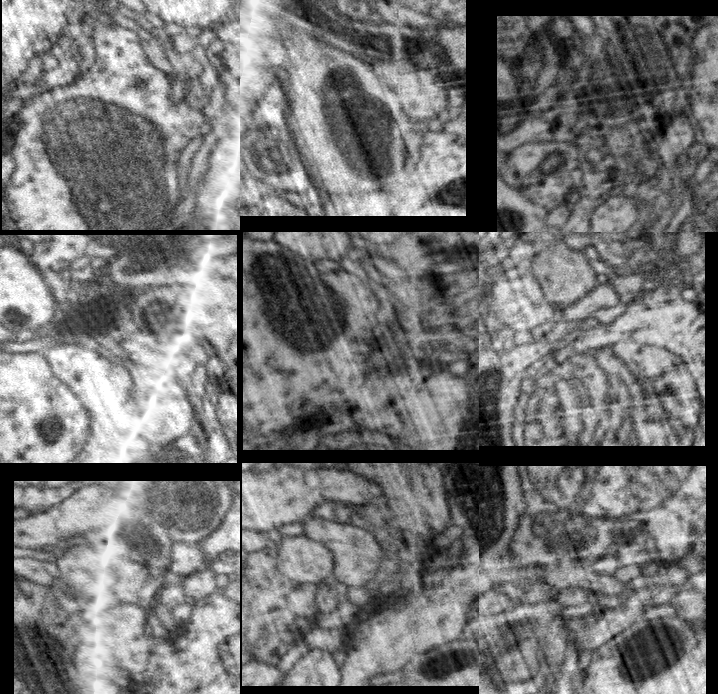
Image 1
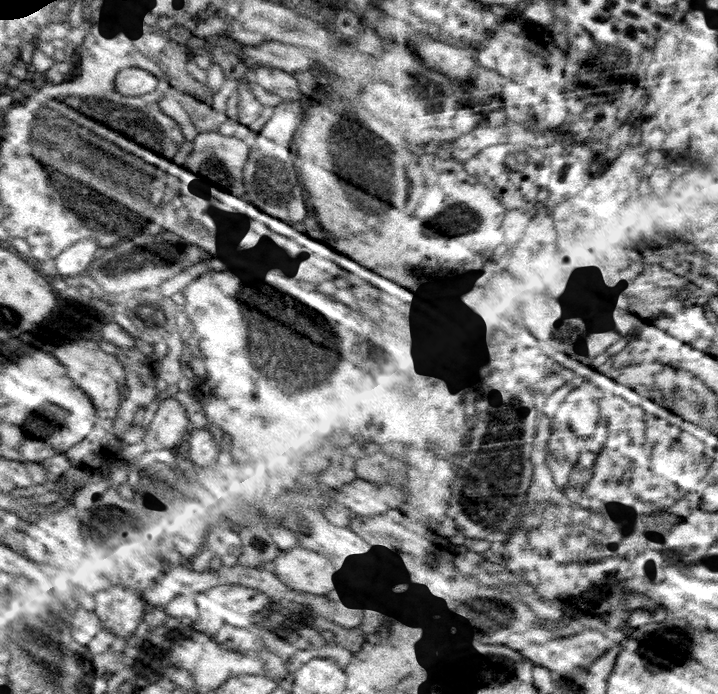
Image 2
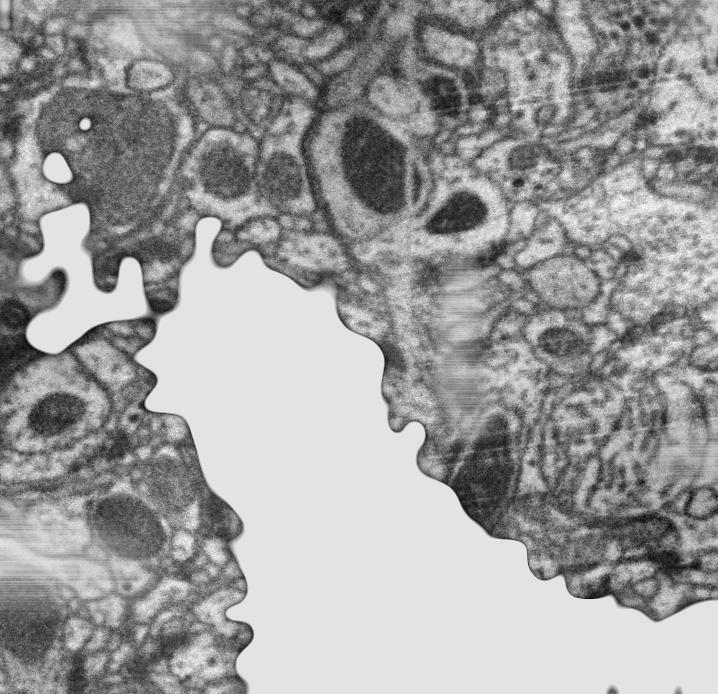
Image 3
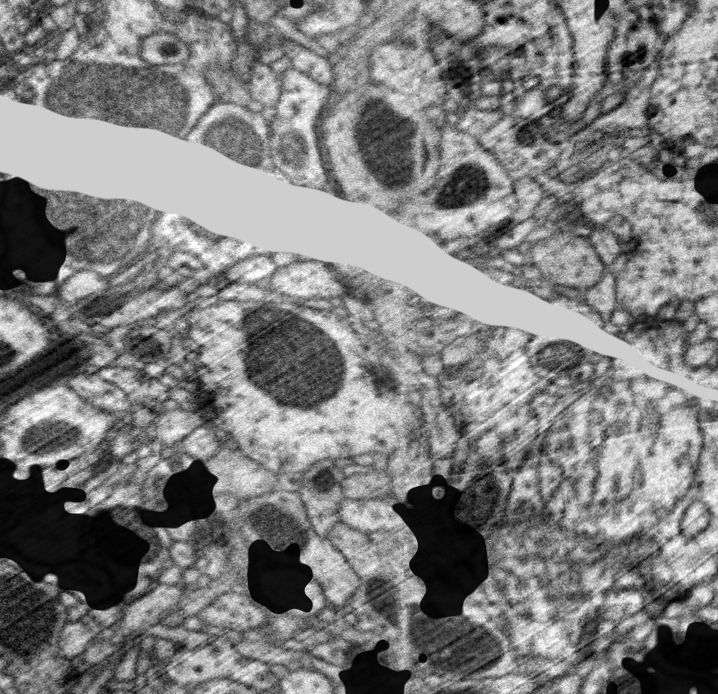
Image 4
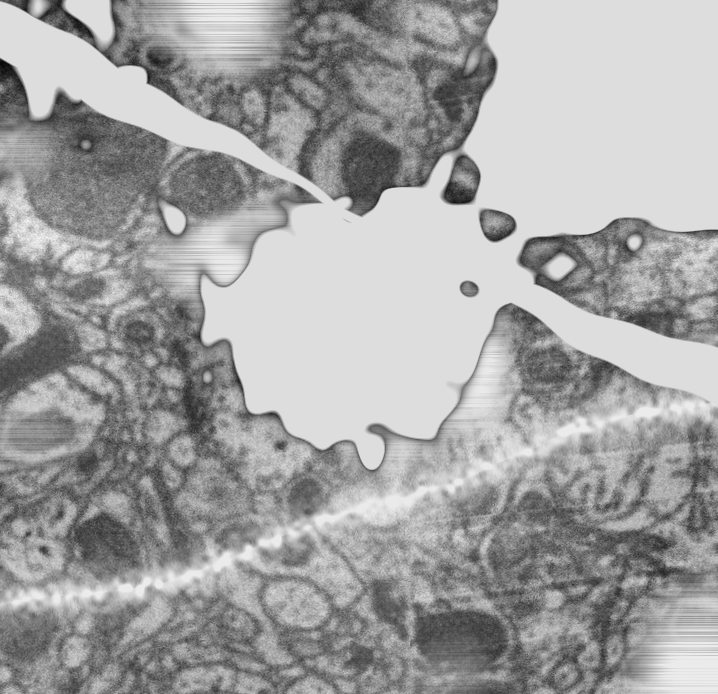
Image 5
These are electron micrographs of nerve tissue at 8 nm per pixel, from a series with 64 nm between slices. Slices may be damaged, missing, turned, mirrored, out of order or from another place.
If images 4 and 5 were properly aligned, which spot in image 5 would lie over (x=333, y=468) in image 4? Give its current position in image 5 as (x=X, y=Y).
(x=316, y=484)

